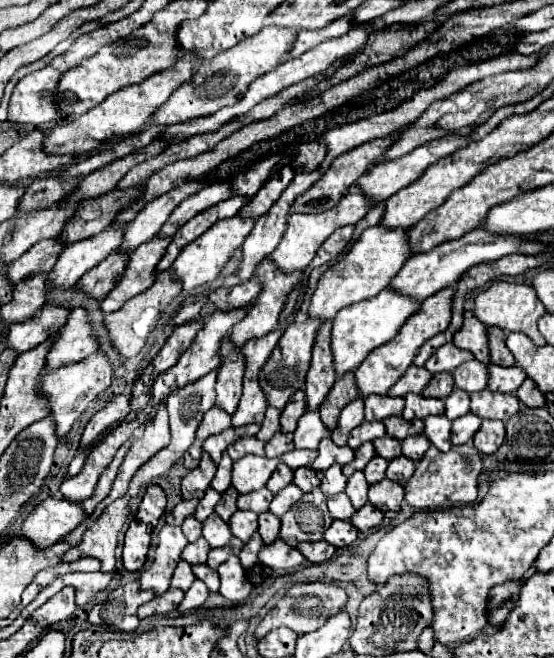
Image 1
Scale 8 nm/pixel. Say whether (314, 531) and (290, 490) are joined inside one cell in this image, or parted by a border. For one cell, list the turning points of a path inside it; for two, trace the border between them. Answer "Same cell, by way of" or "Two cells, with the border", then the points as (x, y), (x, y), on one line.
Two cells, with the border (281, 519), (294, 504), (298, 503), (303, 493)

